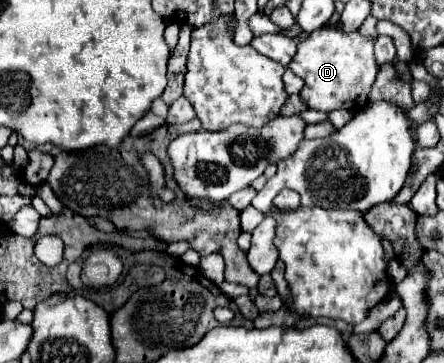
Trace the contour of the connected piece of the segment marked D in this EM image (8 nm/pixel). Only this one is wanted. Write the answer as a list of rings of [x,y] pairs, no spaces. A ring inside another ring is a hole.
[[[338,29],[312,31],[308,39],[298,45],[298,53],[288,67],[304,81],[304,87],[300,91],[302,101],[310,109],[326,113],[336,109],[360,111],[368,101],[378,73],[378,65],[374,59],[374,41],[366,41],[358,33],[344,35]]]

